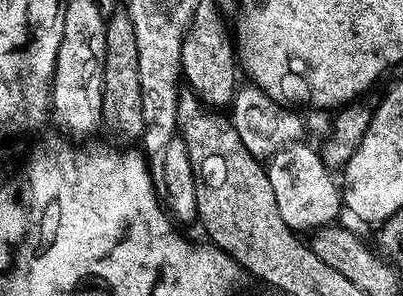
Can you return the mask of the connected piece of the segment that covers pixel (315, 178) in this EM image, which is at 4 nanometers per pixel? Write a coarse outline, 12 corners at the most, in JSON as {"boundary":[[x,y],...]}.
{"boundary":[[299,141],[266,172],[284,225],[310,233],[343,210],[321,154]]}

